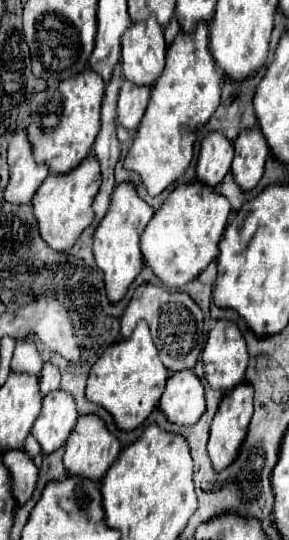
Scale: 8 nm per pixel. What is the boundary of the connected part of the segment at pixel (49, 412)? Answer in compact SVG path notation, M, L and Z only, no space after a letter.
M56 389L44 397L42 413L32 427L32 435L38 439L44 455L64 445L66 437L76 425L76 419L76 403L70 393Z

